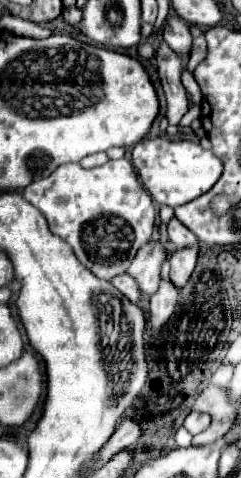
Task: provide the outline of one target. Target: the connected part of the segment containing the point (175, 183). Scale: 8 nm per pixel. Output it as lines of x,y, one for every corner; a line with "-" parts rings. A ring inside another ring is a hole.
166,136
160,138
144,138
132,150
132,164
158,206
178,208
204,192
208,192
222,174
222,160
214,156
214,152
204,150
198,142
190,140
170,140

